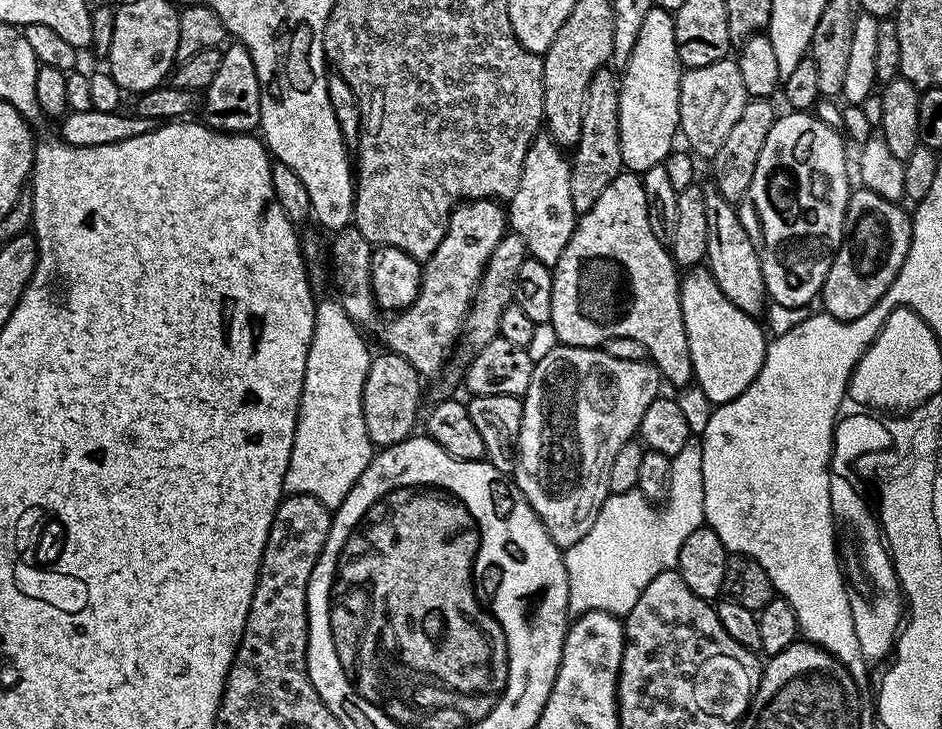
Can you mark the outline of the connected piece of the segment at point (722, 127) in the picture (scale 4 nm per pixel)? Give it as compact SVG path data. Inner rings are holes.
M735 59L719 60L710 62L710 66L687 69L680 77L682 140L689 144L687 147L697 157L714 158L718 150L722 150L722 142L726 142L734 122L742 118L742 110L748 105L749 99L746 86L742 86L742 70L738 70Z

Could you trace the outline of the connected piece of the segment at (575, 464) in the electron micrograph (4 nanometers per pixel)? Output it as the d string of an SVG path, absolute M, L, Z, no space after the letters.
M555 347L550 349L541 360L539 357L533 363L532 381L522 397L524 413L522 414L522 430L520 431L520 456L516 459L514 479L516 485L522 490L526 502L530 502L534 514L538 514L542 526L546 526L546 534L550 534L552 541L561 550L566 550L570 546L582 542L582 538L586 538L586 534L590 534L590 526L594 526L594 518L598 518L598 510L602 510L602 506L608 501L610 495L608 491L610 466L614 466L614 458L618 454L618 450L622 450L622 446L626 446L626 442L639 433L642 414L646 414L646 406L650 406L650 402L654 402L657 396L661 395L662 388L660 388L660 384L662 385L662 377L660 371L656 369L656 365L647 359L623 360L622 358L610 358L610 354L600 348Z

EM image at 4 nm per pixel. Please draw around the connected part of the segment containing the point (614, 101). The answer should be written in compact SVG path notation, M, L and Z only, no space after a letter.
M611 67L599 68L590 78L590 86L586 90L586 102L582 114L582 134L578 138L576 147L570 156L570 171L568 181L570 182L570 202L572 208L578 214L583 214L598 202L599 196L606 191L606 186L618 178L618 174L624 168L622 162L622 142L620 141L620 127L618 126L618 102L620 101L620 82L617 73Z

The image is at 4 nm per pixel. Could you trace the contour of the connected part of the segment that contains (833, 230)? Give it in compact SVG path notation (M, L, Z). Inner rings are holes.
M788 110L785 113L785 116L784 113L777 115L774 126L770 126L770 134L766 134L762 154L758 154L758 166L754 166L754 182L750 182L746 202L739 205L738 211L760 259L767 299L787 308L802 308L821 295L826 274L844 241L850 165L844 156L845 141L837 129L807 111Z

